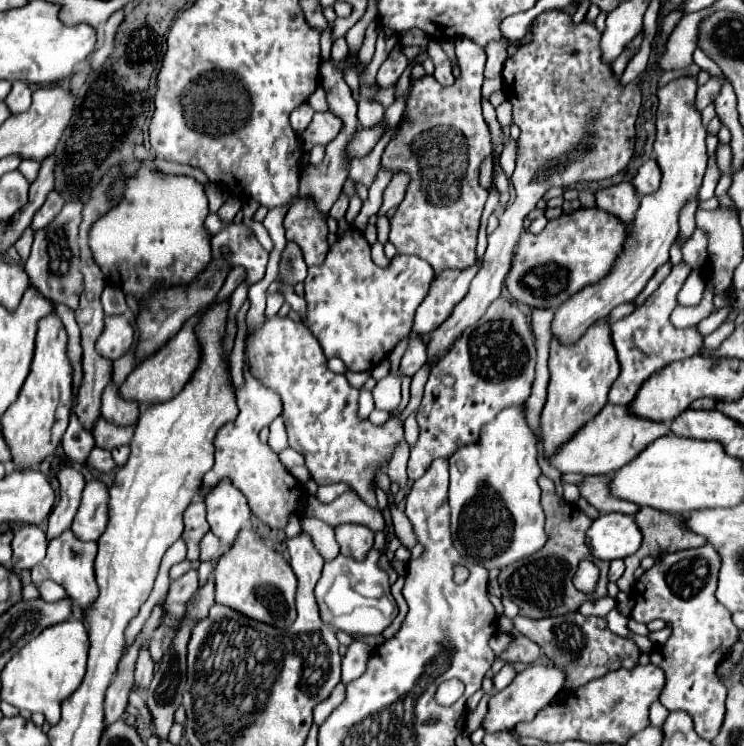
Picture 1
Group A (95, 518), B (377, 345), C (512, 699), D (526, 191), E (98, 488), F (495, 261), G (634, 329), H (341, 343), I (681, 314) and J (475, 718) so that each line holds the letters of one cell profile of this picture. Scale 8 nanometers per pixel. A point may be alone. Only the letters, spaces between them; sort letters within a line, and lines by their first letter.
A E
B H
C
D F
G
I
J

